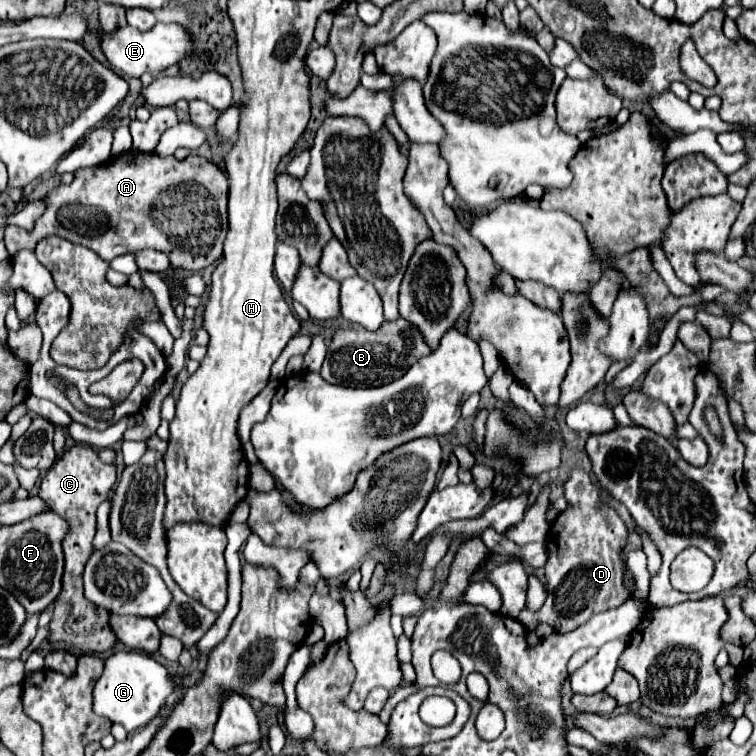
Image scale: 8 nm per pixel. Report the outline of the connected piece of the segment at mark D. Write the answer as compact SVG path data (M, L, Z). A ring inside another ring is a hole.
M572 471L570 479L564 483L564 497L570 501L572 507L562 511L556 521L550 525L548 537L546 537L546 551L548 551L548 563L546 563L546 589L548 597L544 605L538 611L522 611L518 615L518 621L534 631L538 623L548 623L556 629L556 633L570 633L584 625L592 615L608 611L612 607L618 607L626 601L626 589L622 587L622 547L626 545L628 527L618 517L618 513L610 505L602 505L600 509L594 509L594 503L600 501L600 489L594 483L594 475L590 471Z

